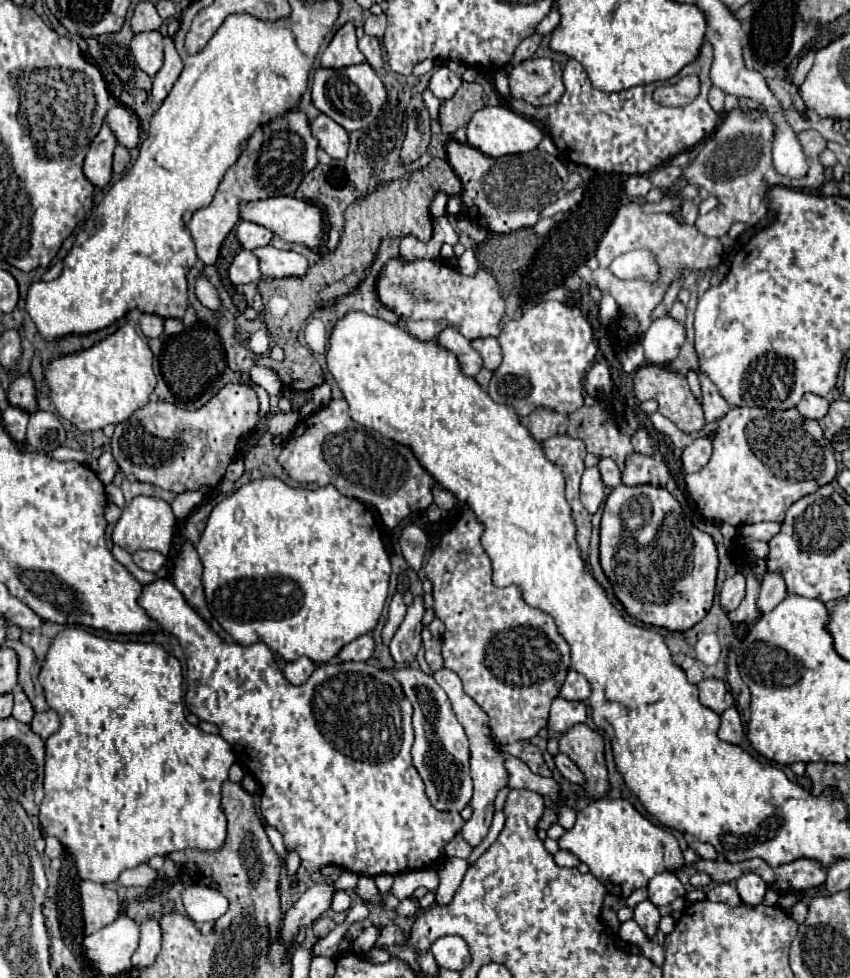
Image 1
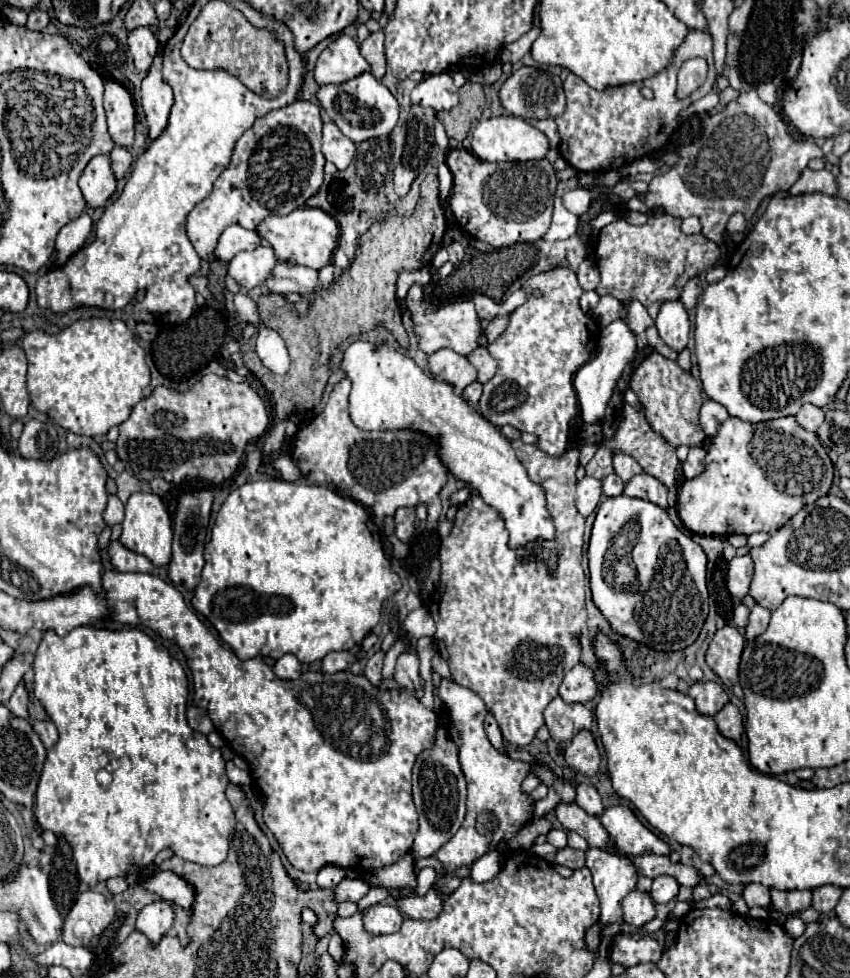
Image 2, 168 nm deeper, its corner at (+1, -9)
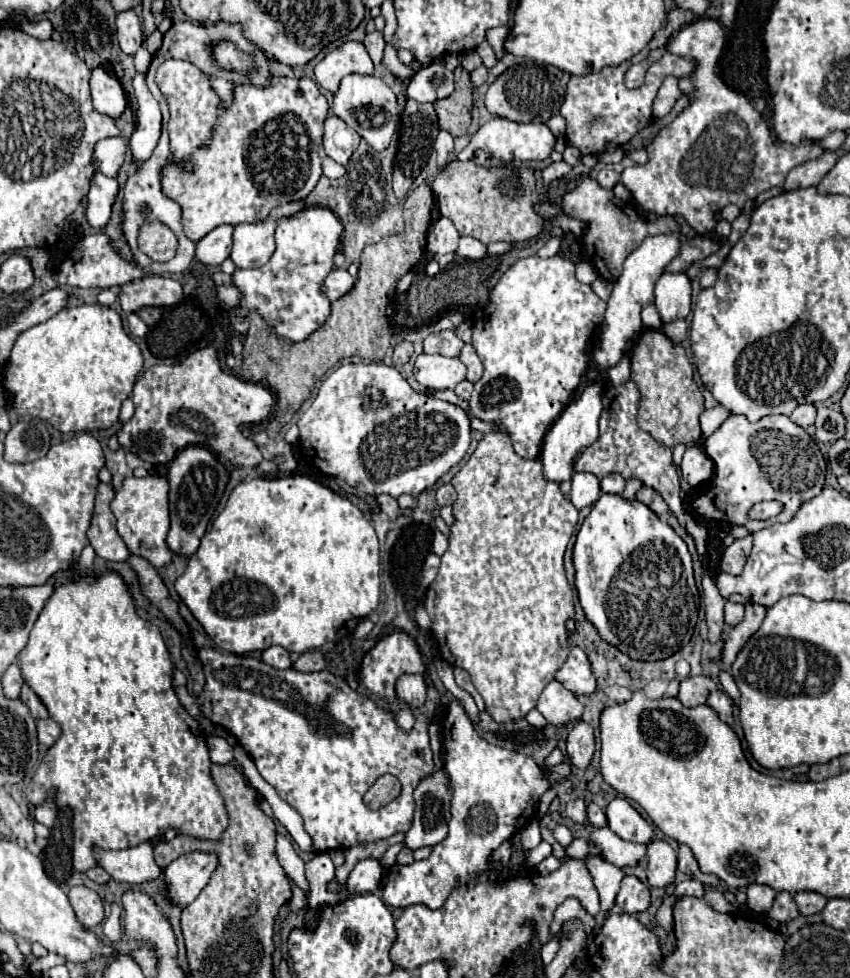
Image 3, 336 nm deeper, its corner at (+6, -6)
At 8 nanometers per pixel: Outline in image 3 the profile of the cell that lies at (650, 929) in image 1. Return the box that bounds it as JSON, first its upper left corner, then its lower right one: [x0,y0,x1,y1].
[616,876,650,916]

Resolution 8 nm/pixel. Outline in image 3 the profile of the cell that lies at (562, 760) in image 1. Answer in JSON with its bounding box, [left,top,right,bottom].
[588,802,606,826]

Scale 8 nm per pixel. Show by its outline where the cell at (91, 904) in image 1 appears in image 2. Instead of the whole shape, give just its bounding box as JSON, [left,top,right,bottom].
[63,891,115,947]

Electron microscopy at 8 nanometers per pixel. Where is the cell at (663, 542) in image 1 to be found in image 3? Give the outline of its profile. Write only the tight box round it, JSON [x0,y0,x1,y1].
[574,494,700,660]

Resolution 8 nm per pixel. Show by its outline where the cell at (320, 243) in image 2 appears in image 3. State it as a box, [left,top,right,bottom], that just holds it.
[234,206,340,342]

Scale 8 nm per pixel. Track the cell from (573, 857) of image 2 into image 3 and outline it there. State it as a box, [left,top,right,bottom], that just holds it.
[566,840,588,860]

